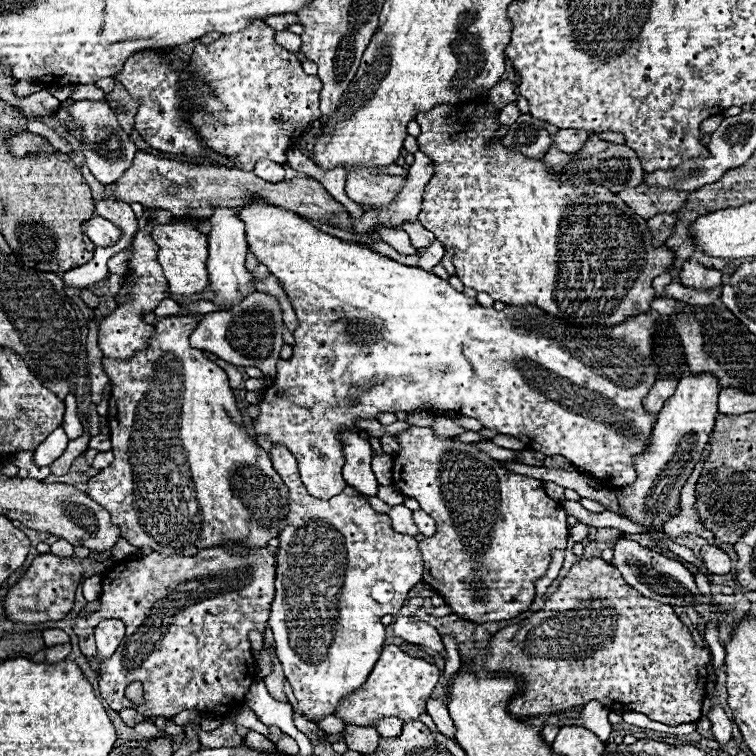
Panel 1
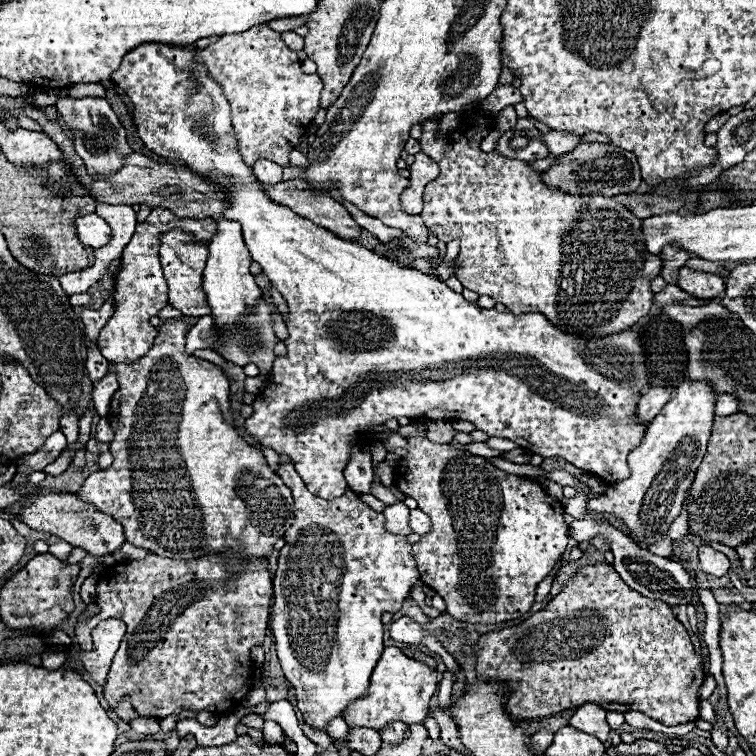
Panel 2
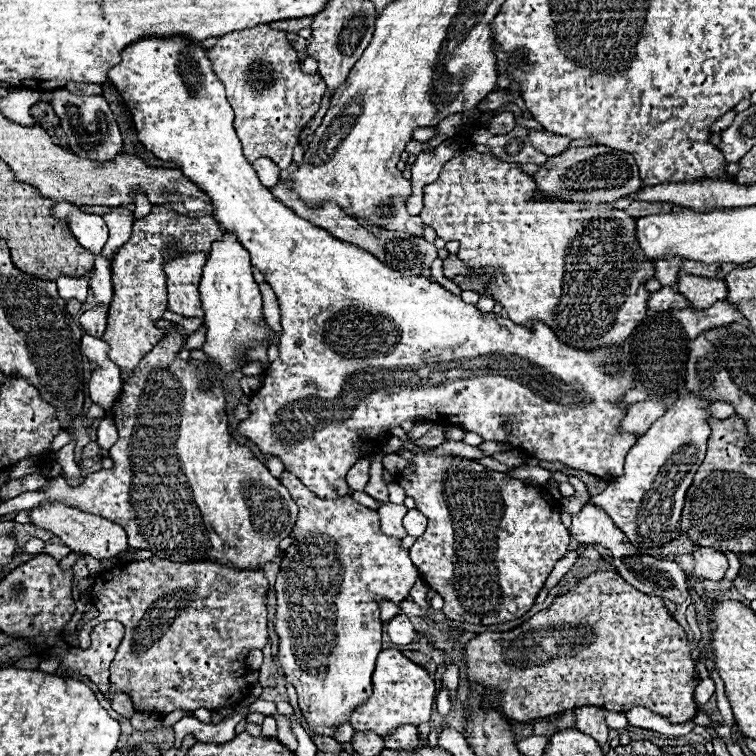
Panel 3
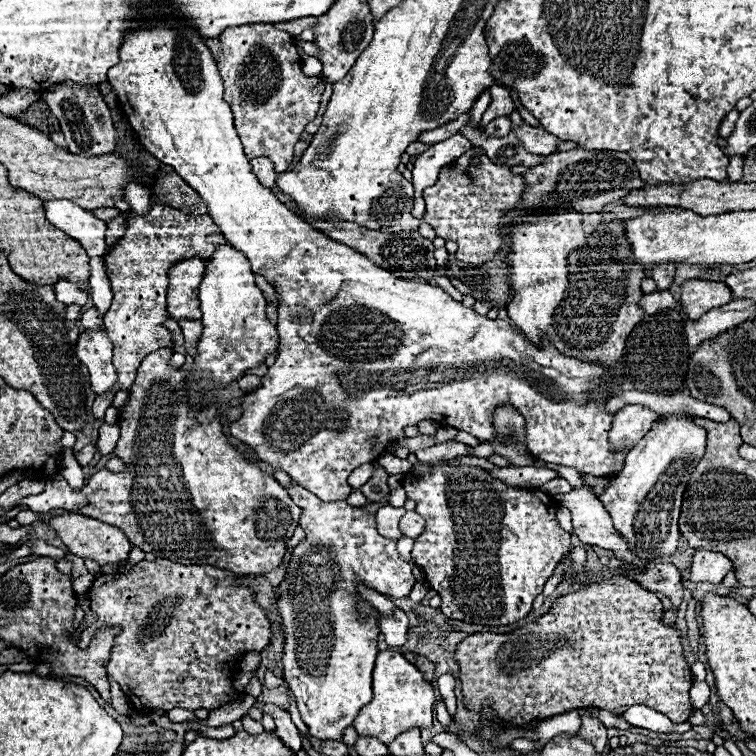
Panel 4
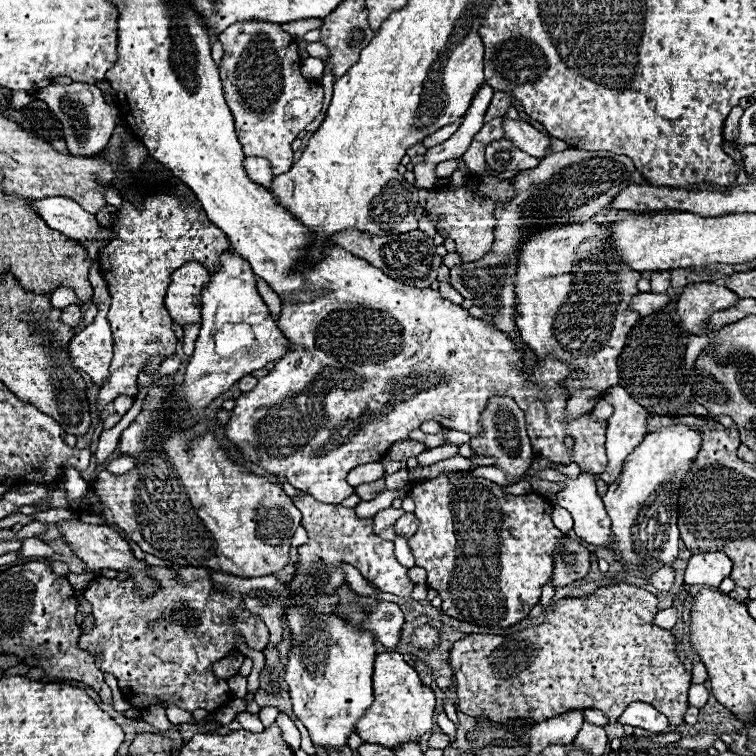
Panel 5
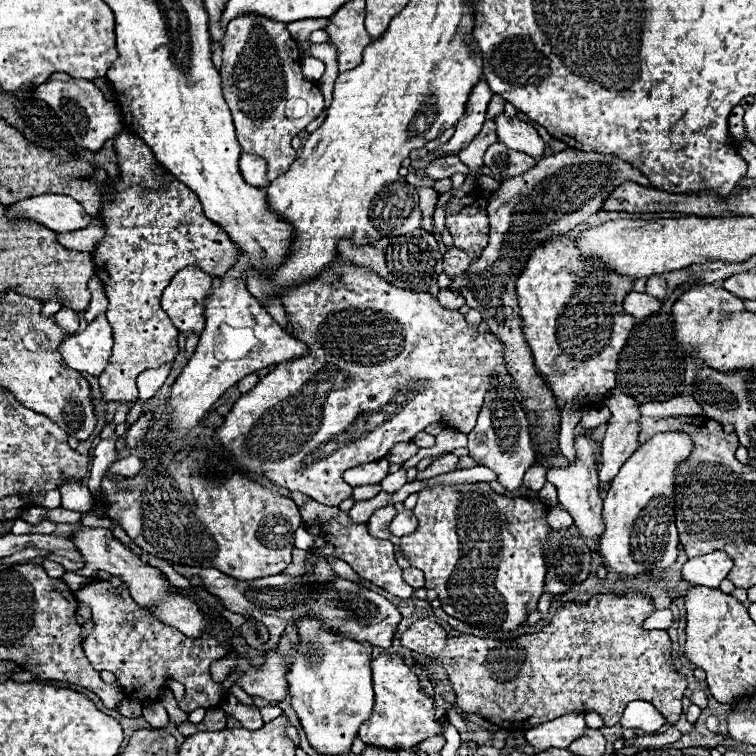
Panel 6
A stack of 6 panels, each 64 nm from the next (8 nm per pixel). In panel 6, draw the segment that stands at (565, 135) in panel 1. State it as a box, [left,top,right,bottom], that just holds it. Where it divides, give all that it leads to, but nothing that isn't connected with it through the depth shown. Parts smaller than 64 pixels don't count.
[496,114,544,158]

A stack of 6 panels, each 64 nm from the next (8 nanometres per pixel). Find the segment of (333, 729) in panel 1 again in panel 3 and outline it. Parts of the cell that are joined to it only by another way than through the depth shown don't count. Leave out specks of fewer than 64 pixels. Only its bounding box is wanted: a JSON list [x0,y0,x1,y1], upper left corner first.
[334,724,354,742]

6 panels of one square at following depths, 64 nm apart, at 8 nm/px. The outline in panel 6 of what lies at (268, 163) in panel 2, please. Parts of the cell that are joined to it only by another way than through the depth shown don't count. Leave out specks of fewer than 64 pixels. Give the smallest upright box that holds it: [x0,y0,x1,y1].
[240,152,270,188]

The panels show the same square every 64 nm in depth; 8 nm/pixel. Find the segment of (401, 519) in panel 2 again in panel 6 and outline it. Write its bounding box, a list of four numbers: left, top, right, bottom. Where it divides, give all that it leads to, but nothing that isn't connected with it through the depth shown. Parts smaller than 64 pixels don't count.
[368,504,396,538]

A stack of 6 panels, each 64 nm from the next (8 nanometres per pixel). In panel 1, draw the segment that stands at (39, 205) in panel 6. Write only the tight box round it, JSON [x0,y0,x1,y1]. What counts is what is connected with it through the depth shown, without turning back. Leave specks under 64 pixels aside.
[84,216,122,248]

